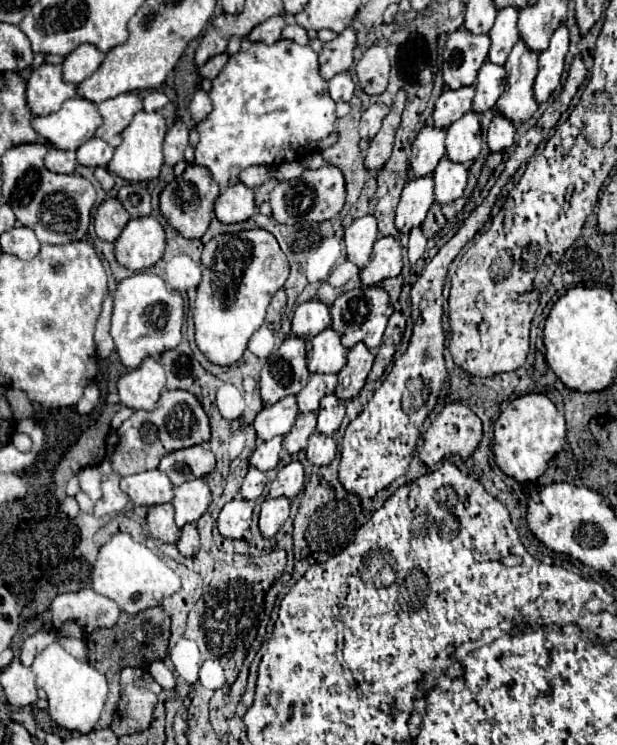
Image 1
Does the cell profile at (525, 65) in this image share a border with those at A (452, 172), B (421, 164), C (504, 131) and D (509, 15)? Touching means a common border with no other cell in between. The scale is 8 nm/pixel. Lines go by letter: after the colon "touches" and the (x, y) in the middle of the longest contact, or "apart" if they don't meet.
A: apart
B: apart
C: touches (507, 117)
D: touches (511, 51)

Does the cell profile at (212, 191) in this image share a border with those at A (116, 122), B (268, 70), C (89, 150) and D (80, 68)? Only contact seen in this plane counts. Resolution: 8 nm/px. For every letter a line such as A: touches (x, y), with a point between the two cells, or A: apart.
A: apart
B: touches (210, 173)
C: apart
D: apart

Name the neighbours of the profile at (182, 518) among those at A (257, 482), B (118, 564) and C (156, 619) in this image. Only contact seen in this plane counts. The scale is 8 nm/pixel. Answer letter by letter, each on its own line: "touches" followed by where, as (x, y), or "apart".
A: apart
B: apart
C: apart

